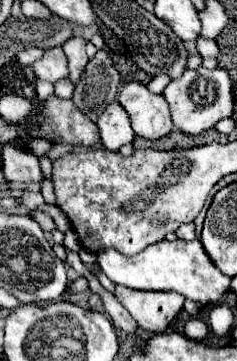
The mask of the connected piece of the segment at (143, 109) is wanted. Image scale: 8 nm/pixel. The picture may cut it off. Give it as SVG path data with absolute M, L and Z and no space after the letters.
M137 81L127 83L119 93L119 103L129 113L135 135L161 139L173 131L167 101L161 95L151 93L145 85Z

